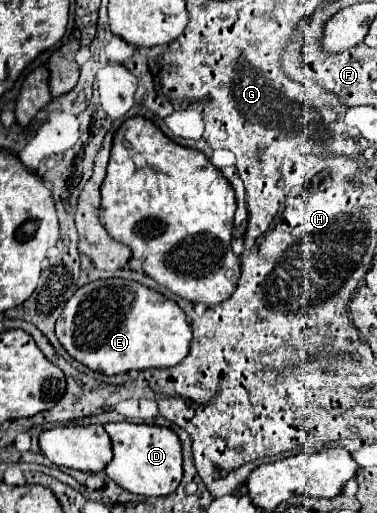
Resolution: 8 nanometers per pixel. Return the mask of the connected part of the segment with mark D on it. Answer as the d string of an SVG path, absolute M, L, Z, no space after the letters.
M128 421L106 423L104 429L112 439L114 451L114 457L104 471L116 485L144 497L164 497L176 491L182 479L182 447L172 429L146 423L136 425Z

